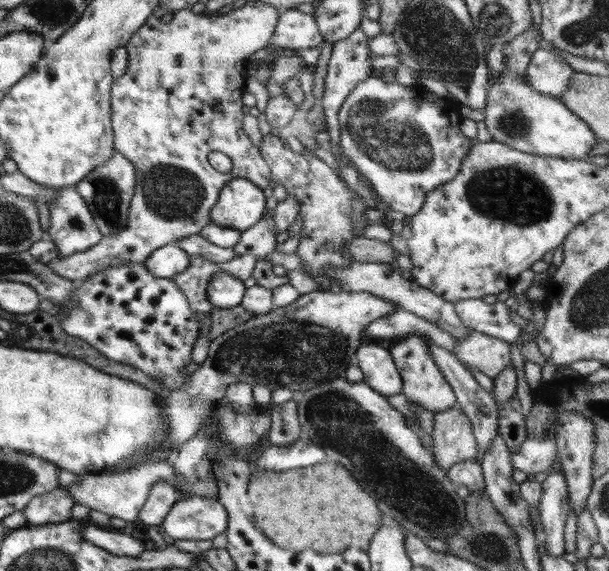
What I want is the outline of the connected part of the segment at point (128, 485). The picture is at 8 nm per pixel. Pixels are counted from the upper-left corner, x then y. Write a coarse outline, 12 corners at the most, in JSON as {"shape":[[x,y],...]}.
{"shape":[[171,460],[91,473],[58,488],[87,508],[137,520],[156,482],[178,486]]}

